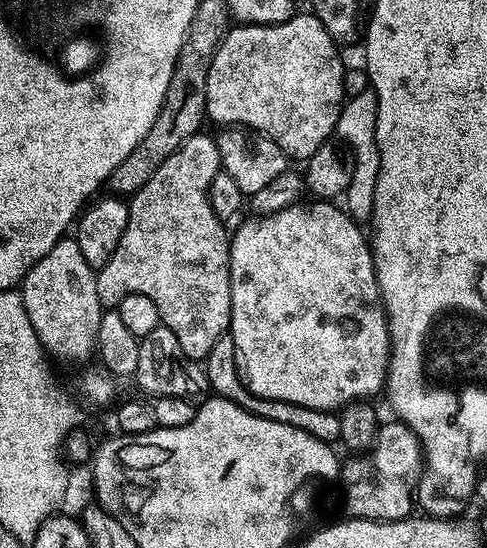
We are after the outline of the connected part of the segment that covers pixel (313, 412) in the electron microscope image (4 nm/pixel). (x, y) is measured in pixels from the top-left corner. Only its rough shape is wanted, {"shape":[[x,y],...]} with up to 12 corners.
{"shape":[[216,339],[204,359],[210,388],[260,419],[339,440],[337,412],[255,397],[234,341]]}

